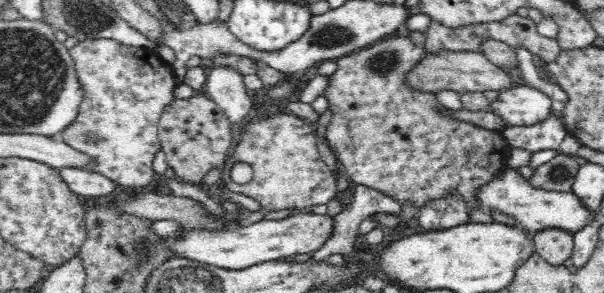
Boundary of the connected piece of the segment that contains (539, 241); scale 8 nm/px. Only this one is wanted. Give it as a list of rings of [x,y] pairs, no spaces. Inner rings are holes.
[[[544,229],[534,234],[534,250],[551,266],[560,266],[571,258],[573,236],[564,229]]]

